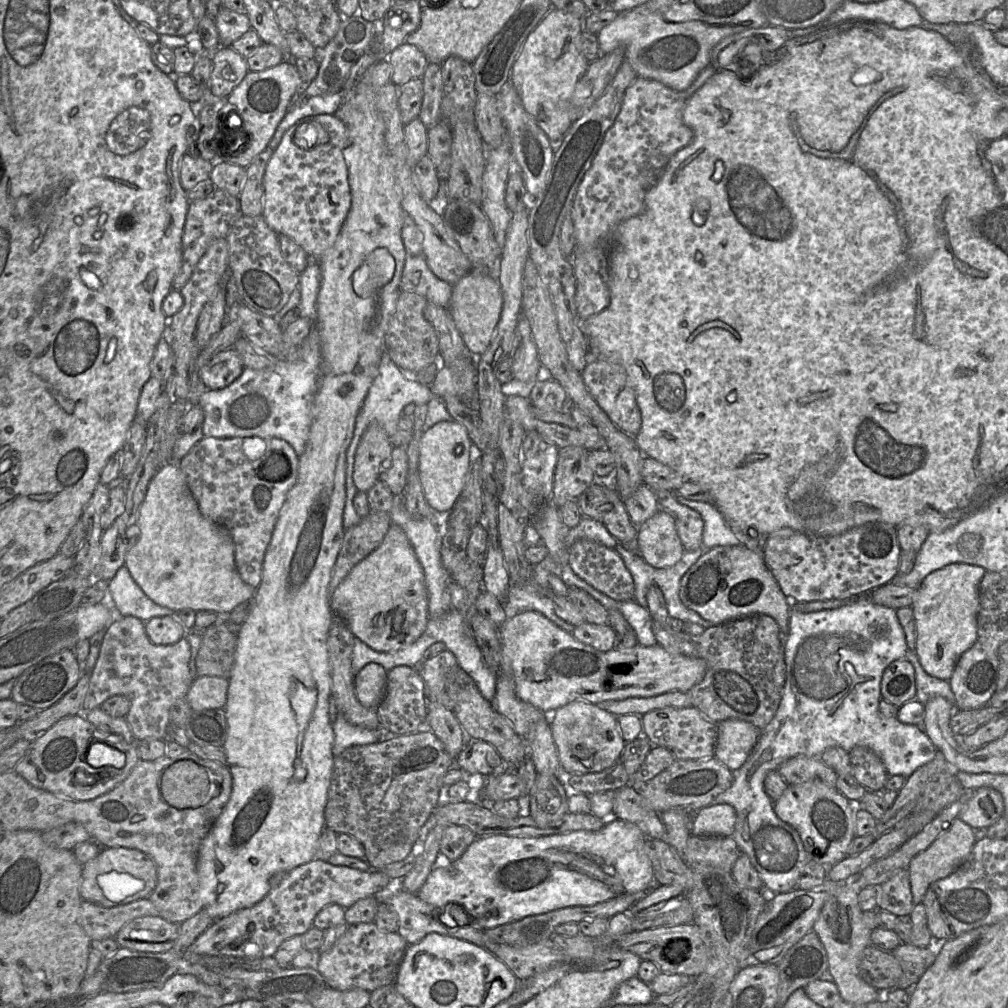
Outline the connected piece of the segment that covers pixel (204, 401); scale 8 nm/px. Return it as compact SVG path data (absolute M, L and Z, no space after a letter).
M316 322L299 346L299 357L292 361L273 361L262 370L244 368L230 385L218 390L203 389L198 404L204 412L204 437L276 437L288 442L298 457L305 451L311 421L313 397L322 361Z

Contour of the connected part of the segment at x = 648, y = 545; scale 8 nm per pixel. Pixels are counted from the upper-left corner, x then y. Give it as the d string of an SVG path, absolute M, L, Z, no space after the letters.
M660 509L638 527L637 550L652 567L675 565L681 559L684 548L672 516Z

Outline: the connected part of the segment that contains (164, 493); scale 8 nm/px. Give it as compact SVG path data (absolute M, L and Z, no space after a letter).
M179 463L160 468L151 479L139 508L135 528L129 536L124 566L148 598L174 611L191 609L195 612L230 614L237 605L252 599L255 594L255 588L246 584L237 571L234 544L229 532L201 514Z

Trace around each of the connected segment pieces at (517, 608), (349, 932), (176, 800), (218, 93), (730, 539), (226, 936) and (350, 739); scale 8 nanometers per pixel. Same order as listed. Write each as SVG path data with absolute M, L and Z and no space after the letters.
M548 554L540 563L533 565L531 578L527 582L523 584L511 584L506 598L501 602L507 618L512 618L528 611L535 611L544 615L562 630L572 634L576 627L556 615L553 601L548 595L550 591L549 579L551 575L560 577L561 570L560 564Z
M375 922L348 926L334 946L323 953L316 953L316 970L328 987L336 990L361 988L372 992L377 988L394 984L400 964L408 947L398 932L382 932Z
M181 760L170 765L163 771L159 784L164 800L176 809L203 805L209 786L205 768L192 760Z
M221 46L211 53L213 69L209 78L209 93L212 98L226 99L244 79L249 69L246 59L229 46Z
M678 497L681 504L700 513L703 521L702 547L707 550L715 546L736 546L738 540L731 527L714 504Z
M316 859L288 872L278 872L270 878L270 891L260 902L214 920L191 945L190 954L233 957L251 954L249 956L256 958L273 956L282 942L306 933L324 907L337 904L347 909L356 901L385 888L390 879L382 870L365 872Z
M340 712L332 728L334 732L334 757L351 746L373 744L385 738L385 732L382 729L371 730L353 725Z

